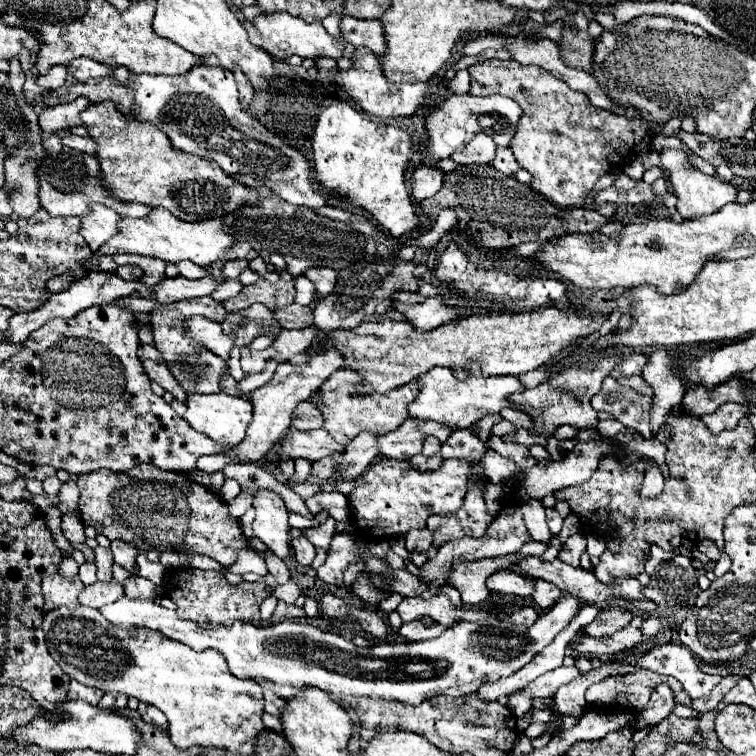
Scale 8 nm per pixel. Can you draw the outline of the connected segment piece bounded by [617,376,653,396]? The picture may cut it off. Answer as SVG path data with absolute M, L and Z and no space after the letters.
M641 376L620 378L617 381L623 386L630 386L631 388L634 388L637 392L646 394L648 396L653 396L652 388L647 384L647 382Z

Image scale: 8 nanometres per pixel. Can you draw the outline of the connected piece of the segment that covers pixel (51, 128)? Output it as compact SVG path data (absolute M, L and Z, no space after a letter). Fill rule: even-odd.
M76 98L74 102L55 105L48 108L39 115L42 132L50 136L60 130L60 128L72 128L72 126L83 126L80 120L80 112L88 106L90 102L86 98Z

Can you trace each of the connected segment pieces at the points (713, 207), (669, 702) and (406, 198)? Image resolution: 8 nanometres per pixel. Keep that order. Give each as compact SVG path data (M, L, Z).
M664 148L660 150L660 164L662 170L668 174L668 180L674 188L674 196L678 198L676 202L676 210L680 212L682 218L688 216L702 216L702 214L714 214L718 212L724 204L734 202L736 198L736 188L732 184L722 182L716 176L708 176L704 172L700 172L692 162L690 162L690 154L686 150L674 150L674 148Z
M660 684L654 688L652 698L646 706L646 710L636 712L636 724L634 728L646 728L646 726L654 726L660 724L672 710L674 710L676 702L674 702L674 692L668 684Z
M334 98L318 118L312 150L316 180L330 192L338 192L368 210L392 236L398 238L420 224L406 184L406 170L414 154L412 138L406 130L374 122L350 102Z

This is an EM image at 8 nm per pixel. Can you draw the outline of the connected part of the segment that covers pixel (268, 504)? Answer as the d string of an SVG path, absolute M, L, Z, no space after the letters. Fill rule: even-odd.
M260 490L254 496L254 534L282 560L292 558L290 552L290 524L288 524L288 508L284 500L268 490Z

